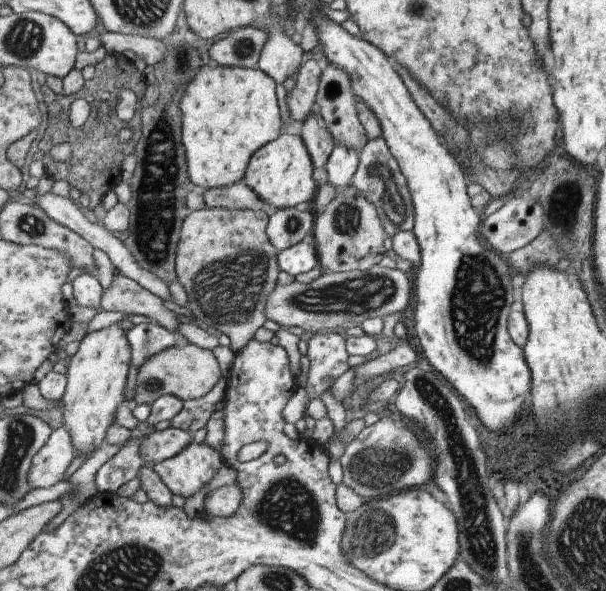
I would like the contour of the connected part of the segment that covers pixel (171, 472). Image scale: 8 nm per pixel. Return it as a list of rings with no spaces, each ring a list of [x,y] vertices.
[[[191,441],[177,455],[154,463],[152,469],[171,493],[187,499],[208,483],[220,466],[220,455],[215,449],[205,445],[205,441]]]

